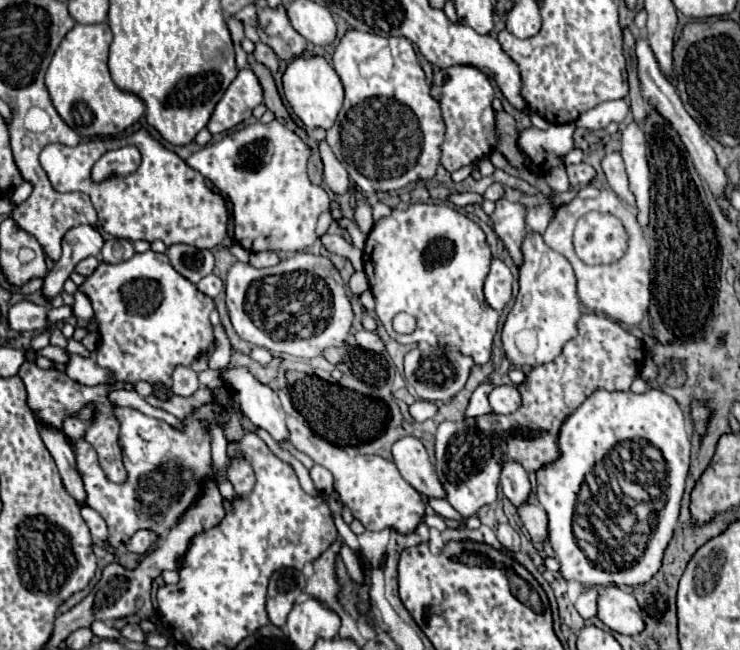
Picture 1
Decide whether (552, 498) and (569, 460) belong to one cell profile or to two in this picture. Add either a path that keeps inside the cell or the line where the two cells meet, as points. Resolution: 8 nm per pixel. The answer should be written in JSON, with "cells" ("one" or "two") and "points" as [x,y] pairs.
{"cells":"one","points":[[572,482]]}

